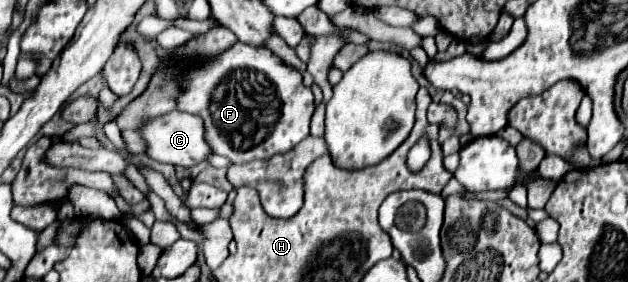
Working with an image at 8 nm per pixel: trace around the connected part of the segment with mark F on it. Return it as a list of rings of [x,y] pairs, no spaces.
[[[238,41],[220,55],[186,59],[182,63],[180,79],[182,93],[176,97],[178,109],[202,117],[206,129],[204,139],[208,141],[212,153],[226,157],[232,165],[248,163],[254,159],[268,159],[276,153],[286,153],[310,135],[310,117],[316,109],[314,93],[304,87],[298,69],[284,63],[280,57],[264,47],[254,47]]]

